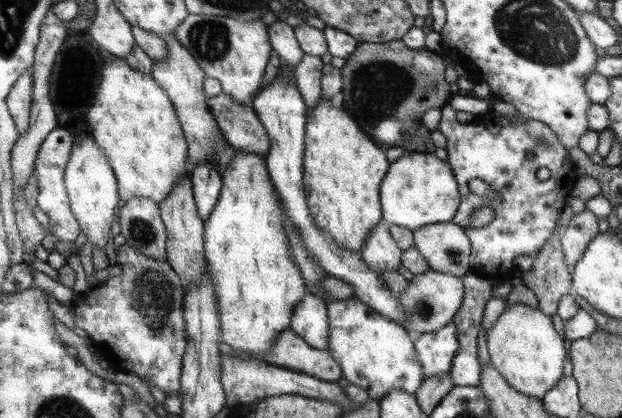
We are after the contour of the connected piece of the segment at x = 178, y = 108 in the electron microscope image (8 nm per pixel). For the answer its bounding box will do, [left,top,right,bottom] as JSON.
[151,33,234,172]

